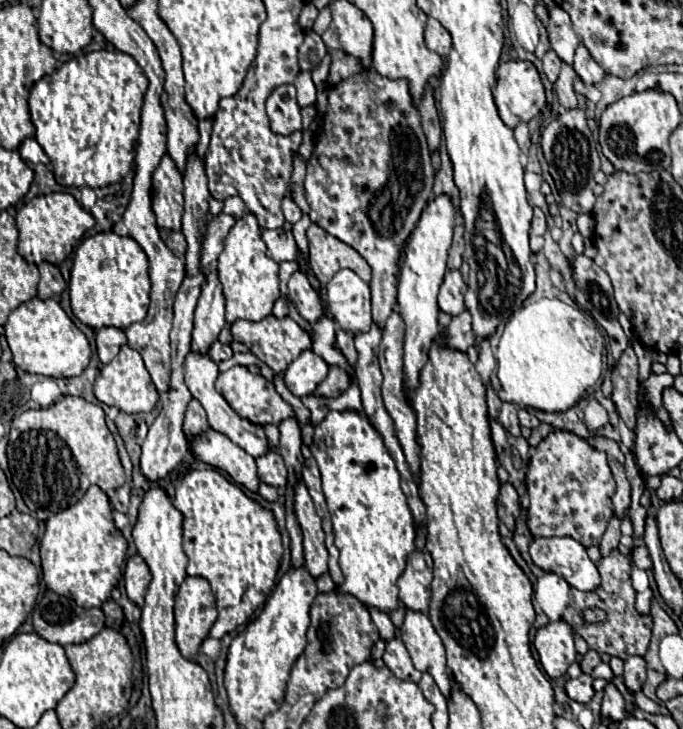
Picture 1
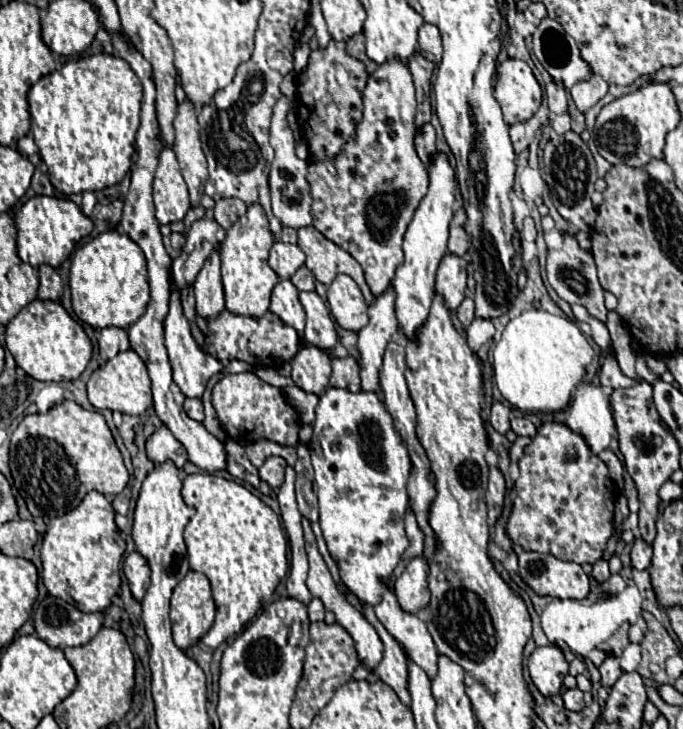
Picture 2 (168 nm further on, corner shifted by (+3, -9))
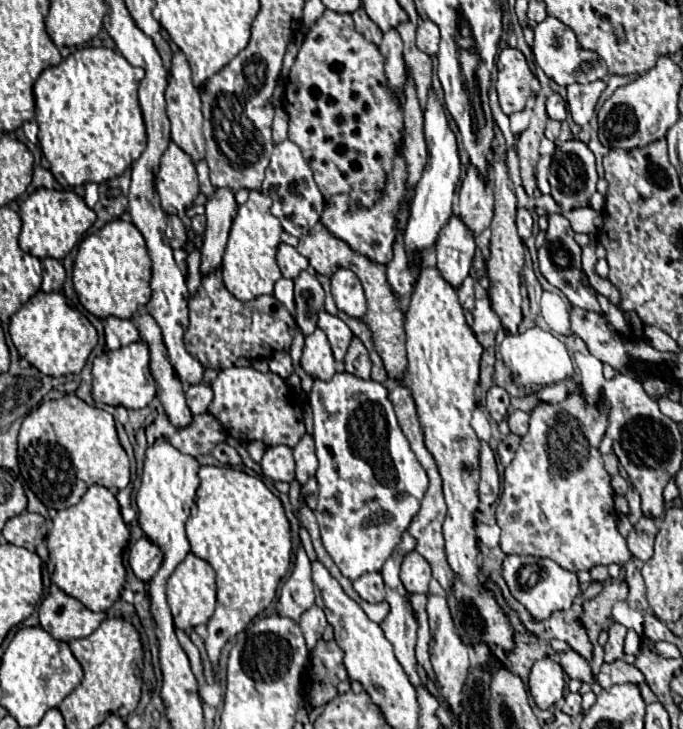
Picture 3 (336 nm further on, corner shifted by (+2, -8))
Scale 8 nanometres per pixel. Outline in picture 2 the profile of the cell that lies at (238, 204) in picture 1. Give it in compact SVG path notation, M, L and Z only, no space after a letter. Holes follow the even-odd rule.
M223 198L215 204L213 208L213 218L225 228L229 230L233 226L233 222L237 222L237 218L241 214L245 214L247 206L239 200L239 198Z

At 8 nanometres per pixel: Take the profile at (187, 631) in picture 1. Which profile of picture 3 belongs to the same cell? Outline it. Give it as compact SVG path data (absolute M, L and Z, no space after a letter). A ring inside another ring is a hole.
M188 553L186 561L182 561L182 565L178 565L178 569L172 573L170 581L168 581L168 605L172 609L172 617L174 617L174 625L182 631L190 631L196 625L206 625L208 619L214 613L214 605L216 605L216 583L214 583L214 569L194 557L192 553Z

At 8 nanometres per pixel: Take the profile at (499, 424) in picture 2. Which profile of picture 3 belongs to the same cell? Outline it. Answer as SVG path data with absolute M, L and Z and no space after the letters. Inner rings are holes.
M492 385L492 389L488 391L488 397L486 397L486 403L488 403L488 411L490 411L490 417L500 423L506 415L508 415L508 405L510 405L510 395L498 387L498 385Z

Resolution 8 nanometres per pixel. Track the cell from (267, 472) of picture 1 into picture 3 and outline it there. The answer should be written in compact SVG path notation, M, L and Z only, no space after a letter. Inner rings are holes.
M278 445L278 447L268 447L260 467L264 471L264 475L268 479L274 481L292 481L294 479L294 457L292 457L292 449L286 445Z

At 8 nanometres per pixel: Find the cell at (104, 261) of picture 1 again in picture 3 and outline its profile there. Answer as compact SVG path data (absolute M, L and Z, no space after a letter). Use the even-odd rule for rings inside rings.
M116 219L106 223L100 231L84 237L82 243L78 245L72 279L74 279L74 289L78 293L78 301L88 313L92 313L98 319L106 317L132 319L138 307L144 307L150 301L150 255L142 233L132 223Z

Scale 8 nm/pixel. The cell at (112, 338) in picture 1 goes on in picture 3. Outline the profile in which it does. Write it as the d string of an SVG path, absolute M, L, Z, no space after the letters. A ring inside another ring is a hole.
M108 317L104 323L104 337L108 349L120 349L138 341L138 329L130 319Z

